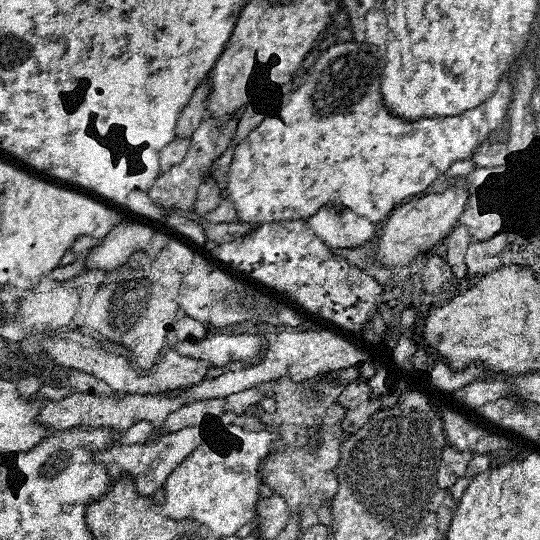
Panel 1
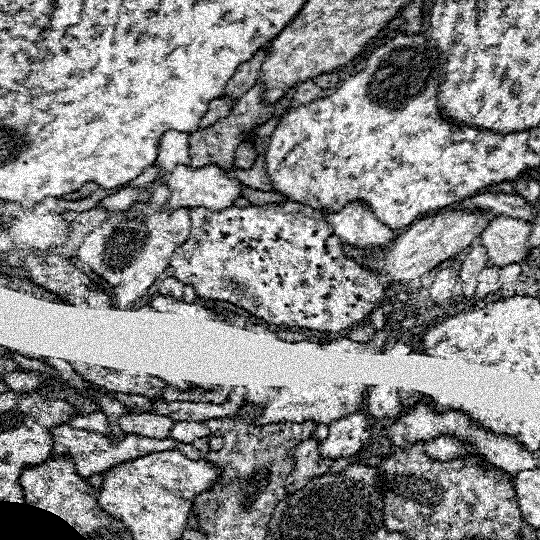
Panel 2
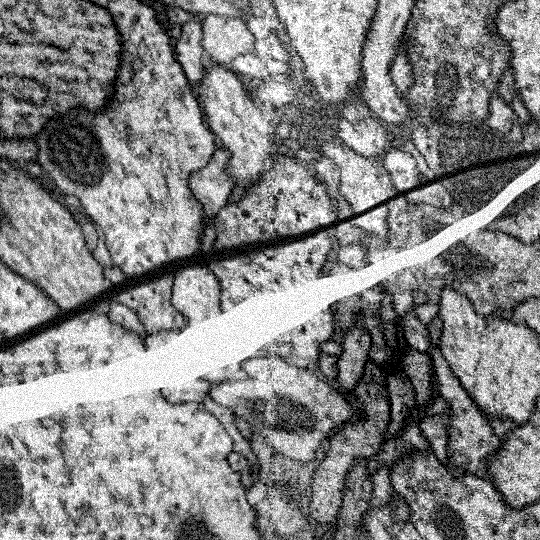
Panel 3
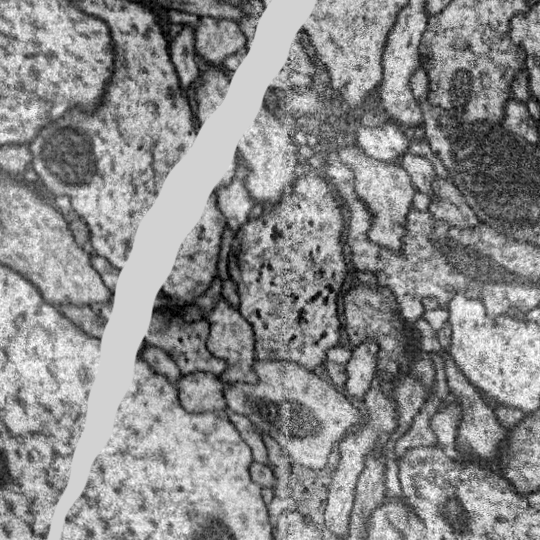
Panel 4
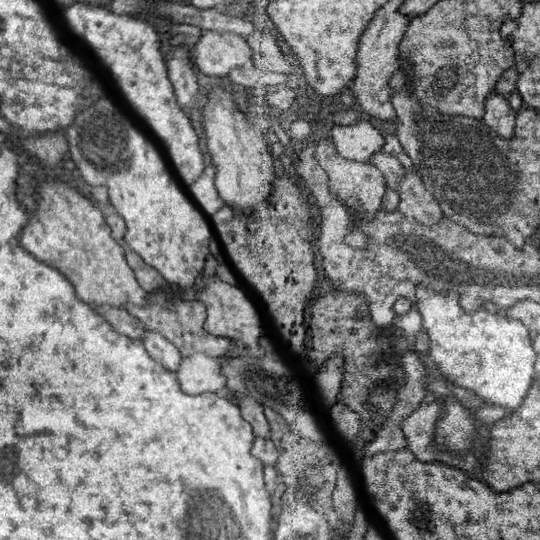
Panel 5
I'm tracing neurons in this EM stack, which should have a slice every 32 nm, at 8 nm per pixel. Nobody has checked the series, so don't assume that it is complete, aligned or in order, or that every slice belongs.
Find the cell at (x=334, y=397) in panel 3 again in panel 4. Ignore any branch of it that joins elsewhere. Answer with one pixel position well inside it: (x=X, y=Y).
(x=305, y=414)

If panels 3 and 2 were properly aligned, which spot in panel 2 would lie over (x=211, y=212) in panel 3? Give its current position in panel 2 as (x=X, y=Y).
(x=331, y=219)

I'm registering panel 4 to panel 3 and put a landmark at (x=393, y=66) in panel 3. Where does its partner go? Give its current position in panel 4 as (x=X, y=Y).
(x=410, y=76)

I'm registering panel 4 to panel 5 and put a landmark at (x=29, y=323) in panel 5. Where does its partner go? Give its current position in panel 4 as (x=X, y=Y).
(x=0, y=325)

